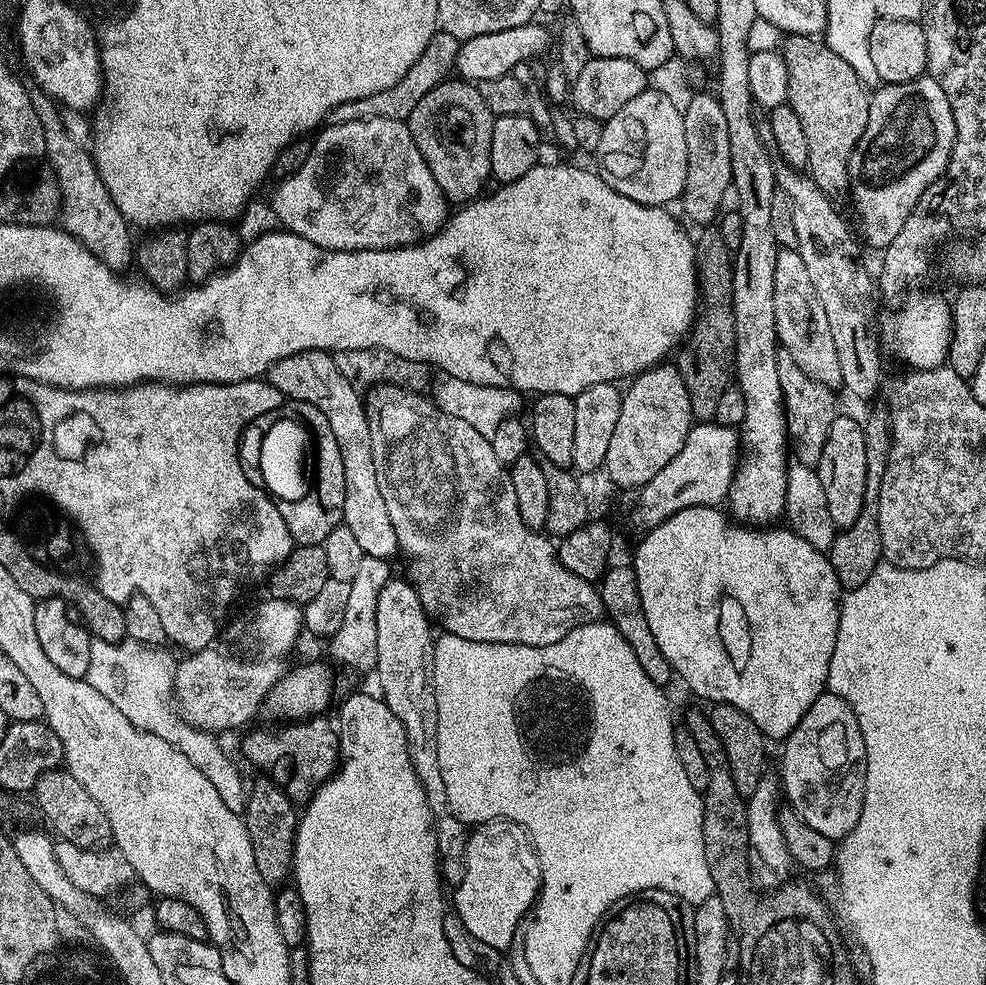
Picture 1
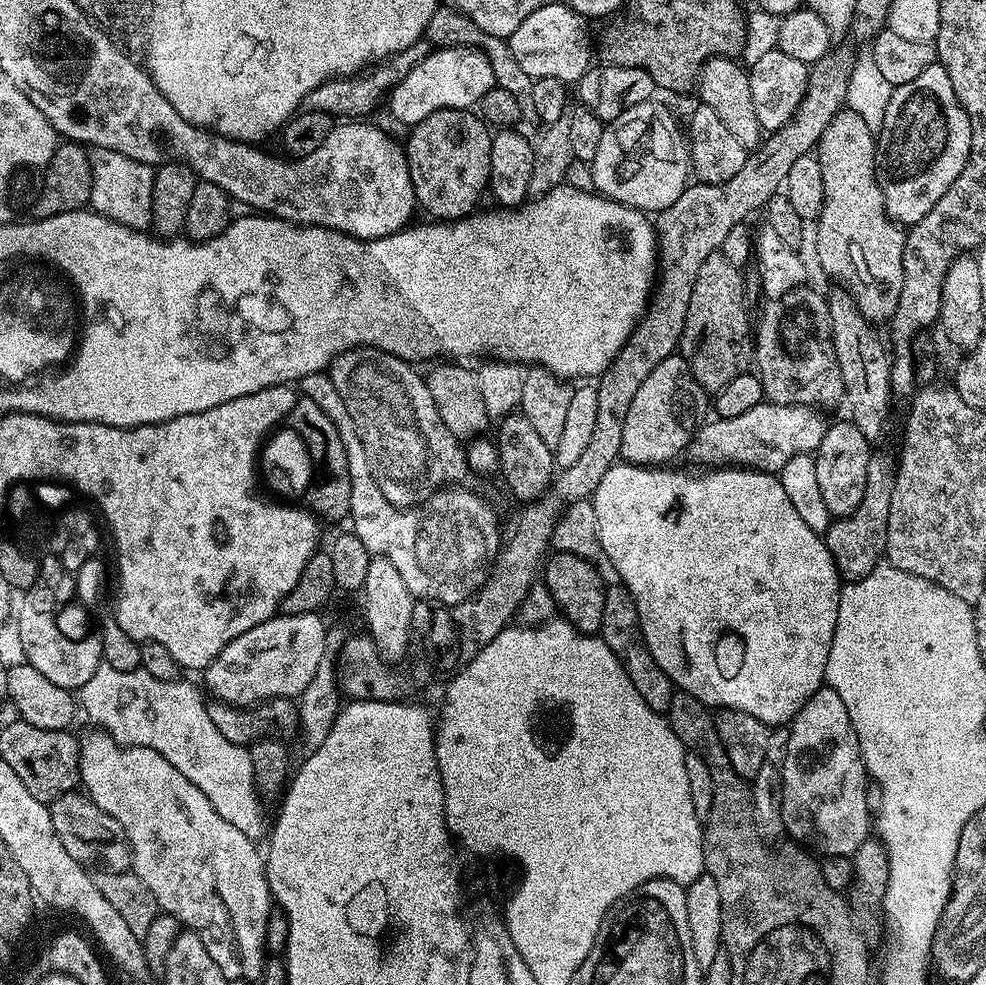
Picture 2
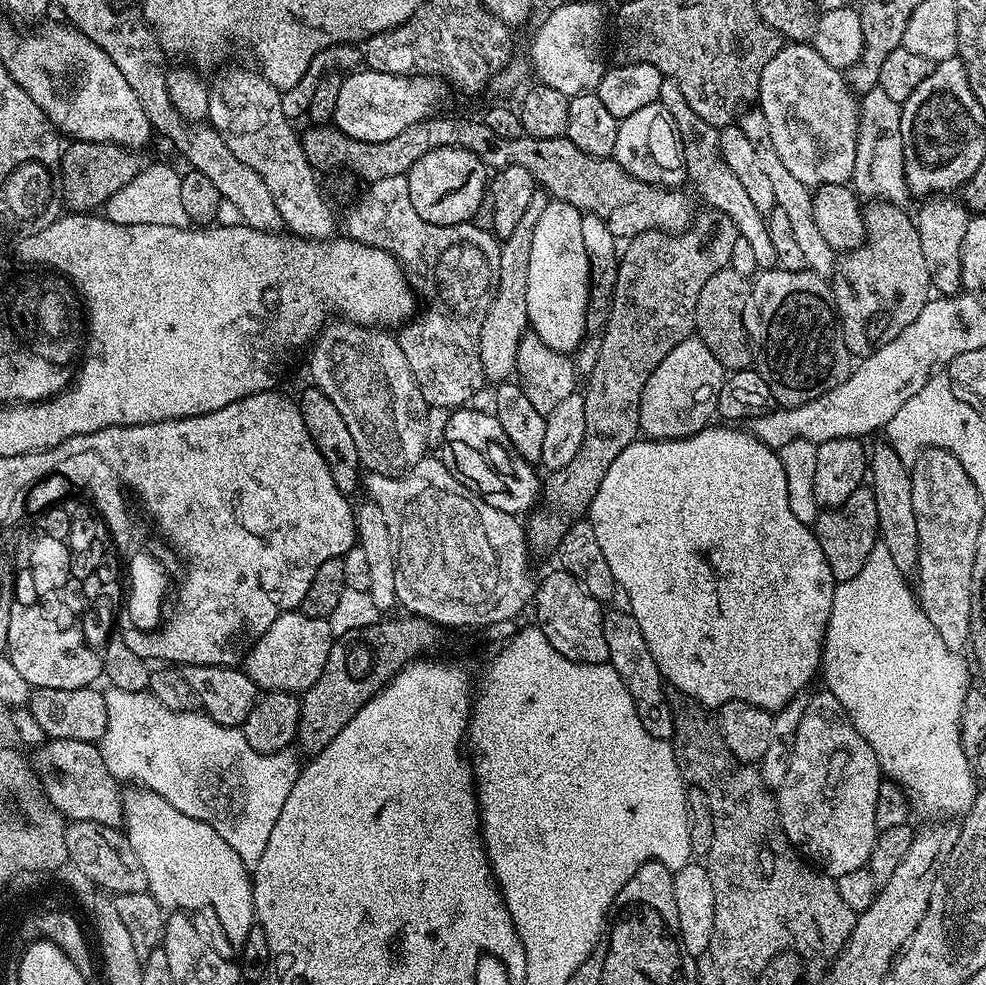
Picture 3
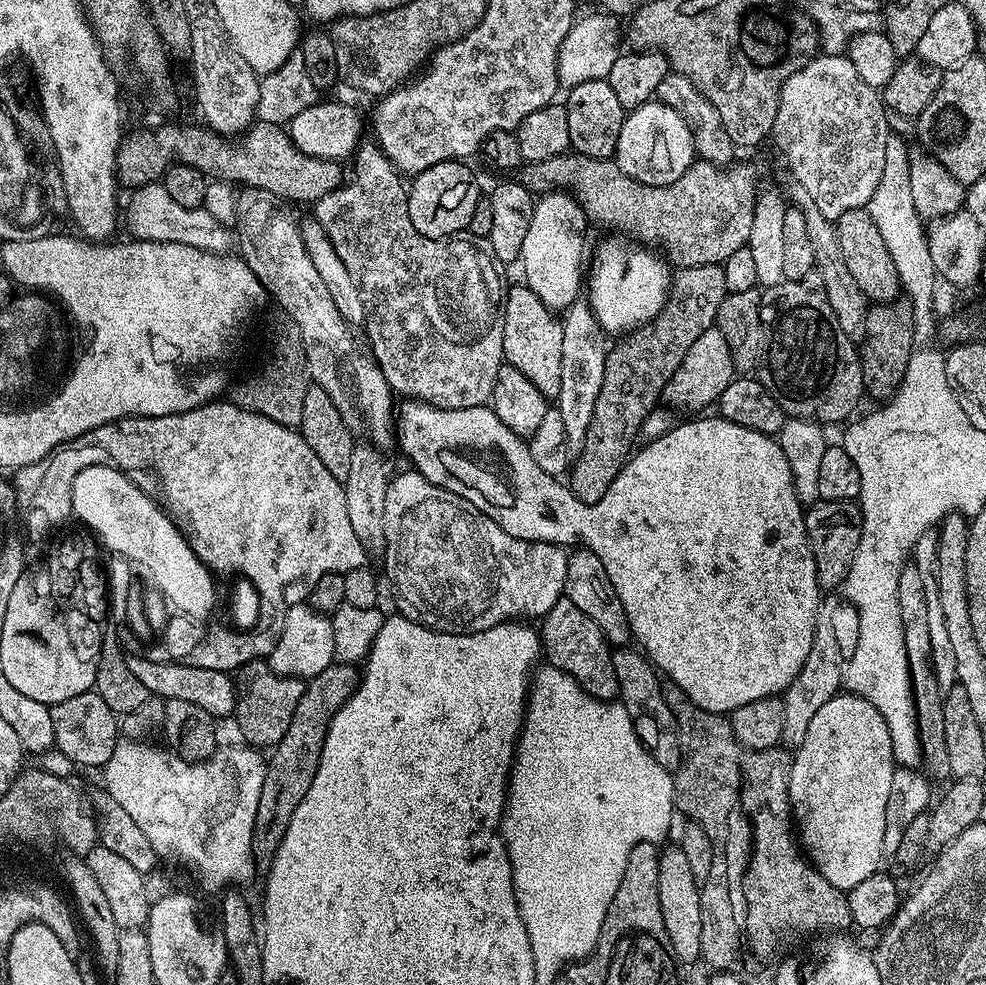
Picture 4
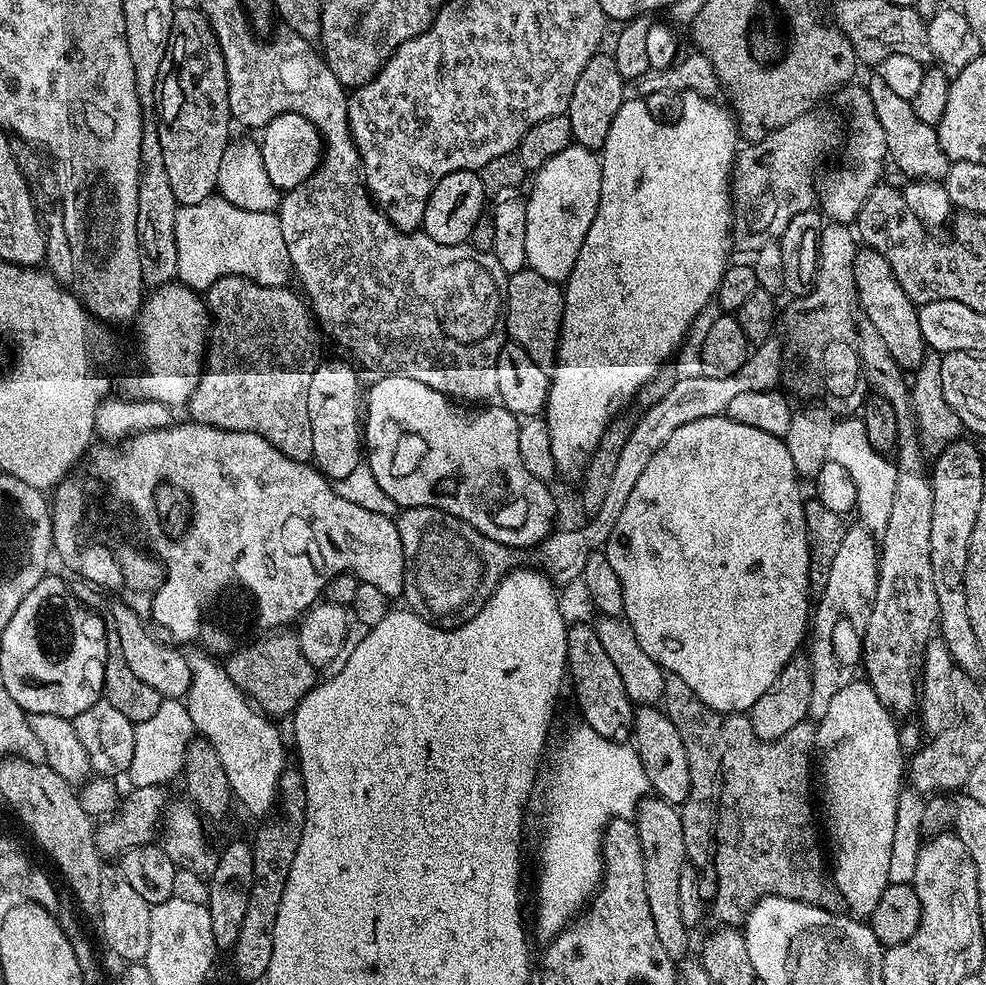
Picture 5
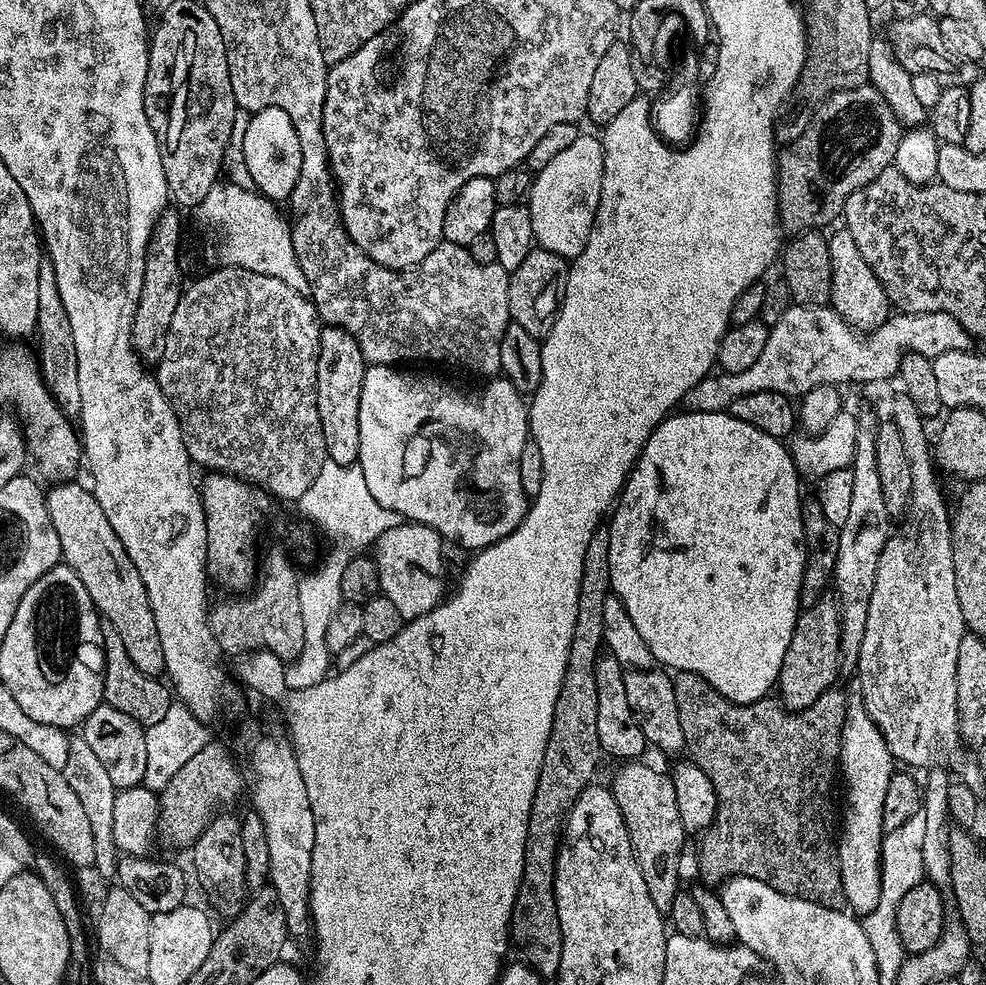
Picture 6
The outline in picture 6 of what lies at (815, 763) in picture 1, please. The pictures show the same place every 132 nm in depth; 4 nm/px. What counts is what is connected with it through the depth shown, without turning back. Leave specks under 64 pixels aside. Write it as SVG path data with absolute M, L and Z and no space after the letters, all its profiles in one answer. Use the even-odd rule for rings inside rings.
M849 691L847 697L848 709L840 731L838 757L838 772L841 777L844 775L844 825L840 828L840 836L838 832L836 848L845 905L857 917L862 918L870 914L874 906L878 906L878 894L882 892L880 851L885 834L882 805L890 786L894 761L878 726L874 726L859 691Z

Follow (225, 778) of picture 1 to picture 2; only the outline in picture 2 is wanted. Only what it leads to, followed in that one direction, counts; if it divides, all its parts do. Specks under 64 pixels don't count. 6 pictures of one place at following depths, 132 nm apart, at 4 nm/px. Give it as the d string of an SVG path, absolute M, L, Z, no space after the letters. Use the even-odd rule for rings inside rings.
M102 662L94 678L78 690L78 704L83 715L85 712L96 723L93 725L97 729L107 732L124 747L149 748L162 754L174 770L190 778L190 782L210 798L210 806L214 806L230 826L242 830L246 838L263 841L266 836L264 808L260 805L262 797L256 791L256 775L248 748L224 737L215 728L214 722L210 722L208 704L200 697L201 689L184 679L159 680L143 670L123 672Z

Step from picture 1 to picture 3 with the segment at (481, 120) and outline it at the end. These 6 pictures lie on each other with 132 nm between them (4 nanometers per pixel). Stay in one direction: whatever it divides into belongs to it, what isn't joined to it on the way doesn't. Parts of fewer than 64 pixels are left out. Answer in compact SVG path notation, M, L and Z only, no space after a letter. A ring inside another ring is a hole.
M442 146L430 150L428 154L422 154L418 162L409 170L408 185L410 186L410 202L414 202L414 210L426 222L434 222L438 226L454 226L455 224L467 224L473 219L472 216L480 208L480 203L485 203L486 193L490 188L490 169L478 158L478 154L472 154L466 148L454 146Z

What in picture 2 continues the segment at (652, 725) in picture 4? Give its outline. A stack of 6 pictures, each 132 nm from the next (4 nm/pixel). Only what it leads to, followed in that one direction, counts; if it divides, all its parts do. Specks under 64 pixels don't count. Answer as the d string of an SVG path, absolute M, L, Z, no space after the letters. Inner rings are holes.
M623 586L605 587L604 605L602 606L602 622L600 623L599 637L610 646L610 650L622 662L630 682L634 682L634 690L642 694L642 702L650 706L650 710L661 714L667 713L674 695L674 685L669 676L654 662L654 654L646 646L642 638L642 630L638 622L638 606L634 606L634 598Z

